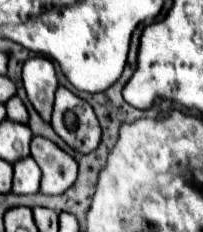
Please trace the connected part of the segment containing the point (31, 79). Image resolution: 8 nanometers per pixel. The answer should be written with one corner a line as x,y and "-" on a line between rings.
42,56
30,58
22,68
22,80
24,80
28,100
32,102
36,112
42,116
42,120
50,122
54,92
58,88
54,64

